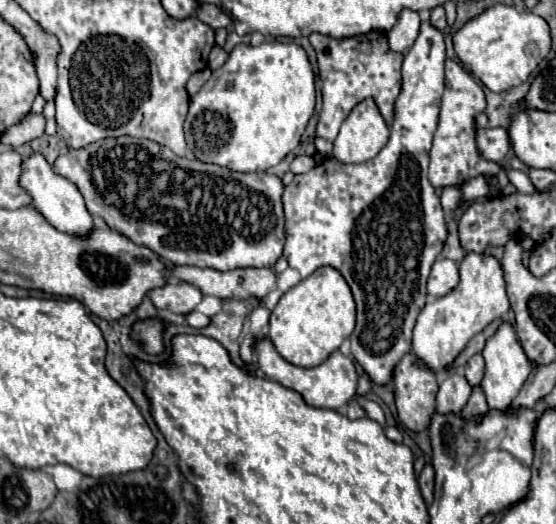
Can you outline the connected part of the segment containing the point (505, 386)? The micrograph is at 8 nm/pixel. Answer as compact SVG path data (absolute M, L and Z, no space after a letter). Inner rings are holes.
M502 321L502 325L496 329L496 333L486 339L486 347L482 349L482 357L486 361L482 389L486 393L488 407L490 409L506 409L514 401L514 397L518 395L520 387L524 385L524 381L528 379L528 375L532 371L532 363L526 357L520 341L516 337L516 331L508 321Z

